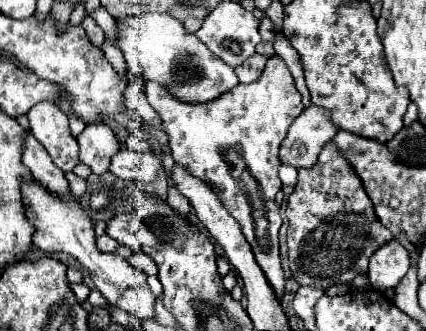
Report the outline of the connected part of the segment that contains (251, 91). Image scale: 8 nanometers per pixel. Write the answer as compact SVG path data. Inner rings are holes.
M277 55L269 57L263 75L257 81L249 85L239 83L209 103L181 103L173 99L163 87L157 87L157 83L147 83L145 91L149 105L155 109L161 121L161 129L169 137L175 163L189 167L193 175L211 183L217 195L221 195L221 201L239 221L245 239L253 247L255 261L265 273L267 283L275 291L277 299L283 299L285 277L279 257L281 213L279 205L275 203L275 193L281 189L281 181L277 177L281 165L279 145L285 139L293 119L303 111L301 95L295 89L285 61ZM223 183L241 185L227 193L221 187Z

